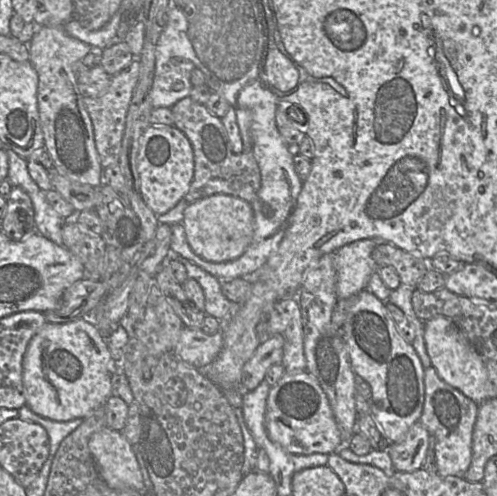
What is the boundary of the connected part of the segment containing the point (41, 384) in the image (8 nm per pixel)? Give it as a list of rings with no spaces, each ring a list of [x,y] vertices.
[[[86,318],[63,324],[46,322],[27,347],[22,376],[26,405],[37,415],[60,422],[88,417],[114,394],[119,378],[117,363],[104,334]]]

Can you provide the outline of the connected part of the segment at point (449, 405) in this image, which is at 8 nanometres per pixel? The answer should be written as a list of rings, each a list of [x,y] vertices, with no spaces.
[[[434,367],[425,369],[425,401],[420,422],[436,439],[437,474],[464,477],[472,460],[472,437],[479,405],[440,378]]]

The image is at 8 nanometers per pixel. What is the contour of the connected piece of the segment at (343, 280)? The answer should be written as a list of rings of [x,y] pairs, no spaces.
[[[362,239],[340,247],[335,253],[335,269],[337,274],[336,294],[338,299],[348,299],[366,290],[371,275],[376,271],[372,258],[372,250],[381,242],[380,239]]]

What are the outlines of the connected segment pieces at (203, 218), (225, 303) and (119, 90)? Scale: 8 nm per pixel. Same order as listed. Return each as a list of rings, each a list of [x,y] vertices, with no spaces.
[[[215,194],[189,203],[181,223],[192,250],[204,260],[226,262],[239,258],[254,234],[254,213],[249,202],[226,194]]]
[[[179,254],[177,260],[185,266],[188,277],[195,279],[201,285],[205,295],[206,314],[221,320],[235,310],[237,304],[228,300],[222,292],[222,281]]]
[[[134,59],[124,70],[111,76],[108,89],[97,97],[83,96],[82,100],[93,125],[94,140],[103,168],[118,165],[125,122],[133,90],[138,82],[141,63]]]

